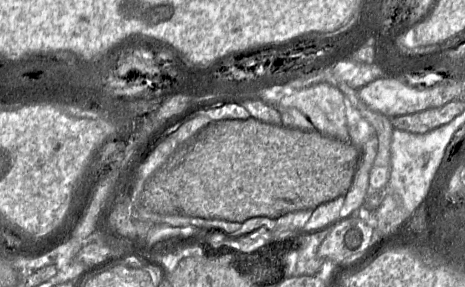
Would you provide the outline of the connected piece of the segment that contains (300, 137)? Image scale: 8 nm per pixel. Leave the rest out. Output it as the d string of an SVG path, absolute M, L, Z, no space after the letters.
M248 119L210 123L180 145L168 161L146 182L141 204L156 213L223 219L243 223L253 217L279 218L285 214L315 209L345 195L359 164L360 152L351 143L322 135Z

